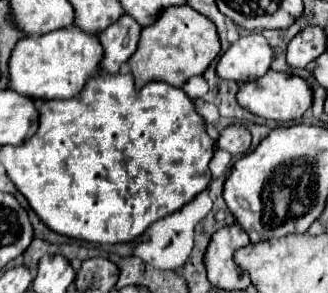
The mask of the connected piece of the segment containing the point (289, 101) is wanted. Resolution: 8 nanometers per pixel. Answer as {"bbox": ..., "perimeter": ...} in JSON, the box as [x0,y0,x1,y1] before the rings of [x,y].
{"bbox":[237,71,311,121],"perimeter":[[[267,71],[263,77],[241,85],[241,91],[237,91],[237,101],[241,103],[241,107],[245,107],[245,111],[257,117],[271,121],[293,121],[301,119],[303,113],[311,107],[311,87],[301,77]]]}

